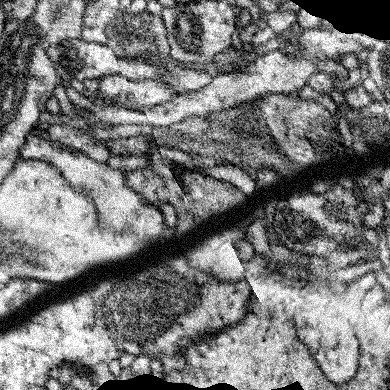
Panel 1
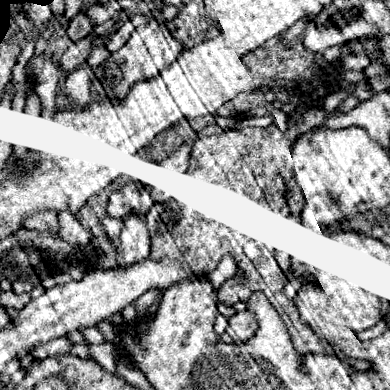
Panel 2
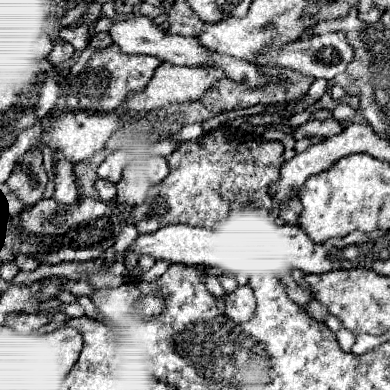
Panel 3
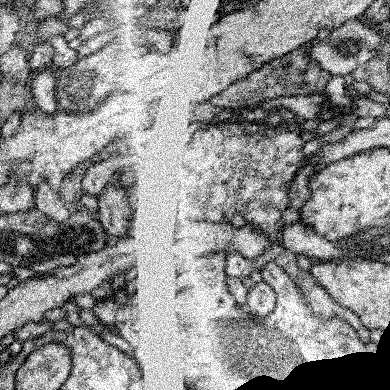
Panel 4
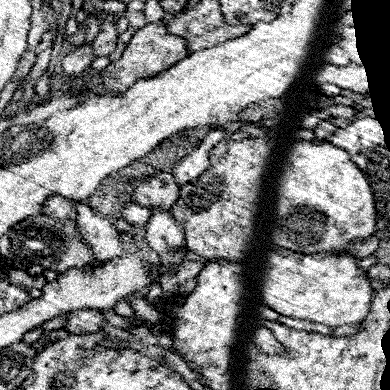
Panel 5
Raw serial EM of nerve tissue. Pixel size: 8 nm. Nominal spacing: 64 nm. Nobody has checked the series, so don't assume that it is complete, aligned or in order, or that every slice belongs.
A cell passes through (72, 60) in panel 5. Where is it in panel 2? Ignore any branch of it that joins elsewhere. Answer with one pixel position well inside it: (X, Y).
(78, 53)

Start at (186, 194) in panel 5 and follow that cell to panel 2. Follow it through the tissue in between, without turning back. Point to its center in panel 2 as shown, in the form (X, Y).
(238, 177)

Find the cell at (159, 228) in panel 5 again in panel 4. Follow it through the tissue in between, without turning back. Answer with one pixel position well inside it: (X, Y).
(114, 210)

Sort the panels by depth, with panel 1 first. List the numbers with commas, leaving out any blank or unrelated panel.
1, 3, 4, 2, 5

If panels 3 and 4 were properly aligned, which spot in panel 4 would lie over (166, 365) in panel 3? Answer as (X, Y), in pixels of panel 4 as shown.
(198, 376)

